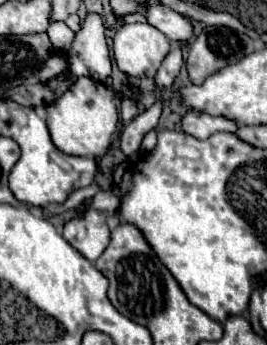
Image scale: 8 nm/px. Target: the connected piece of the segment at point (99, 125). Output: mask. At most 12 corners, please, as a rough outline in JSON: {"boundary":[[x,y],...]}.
{"boundary":[[79,77],[47,107],[53,145],[101,159],[119,115],[113,91]]}

